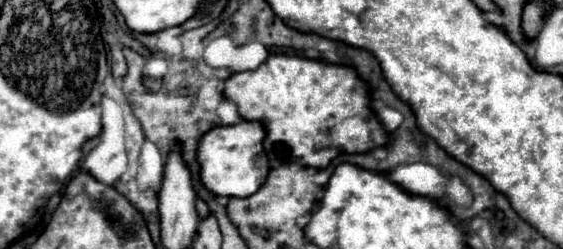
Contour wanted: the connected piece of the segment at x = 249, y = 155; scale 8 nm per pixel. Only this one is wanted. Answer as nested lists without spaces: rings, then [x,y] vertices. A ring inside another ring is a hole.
[[[241,121],[237,125],[215,127],[207,135],[203,135],[203,143],[199,143],[203,185],[211,193],[227,197],[249,197],[259,191],[269,175],[269,159],[263,149],[265,137],[265,127],[259,121]]]

